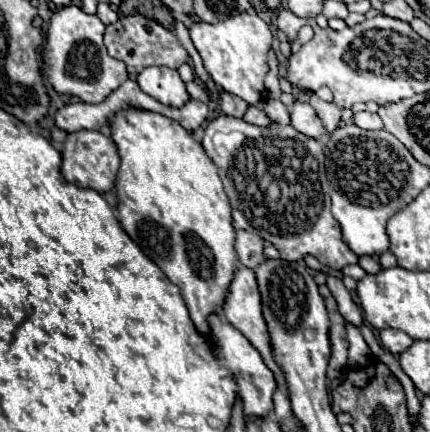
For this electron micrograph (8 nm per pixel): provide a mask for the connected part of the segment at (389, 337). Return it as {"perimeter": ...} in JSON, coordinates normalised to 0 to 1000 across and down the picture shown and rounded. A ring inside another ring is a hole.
{"perimeter":[[[914,759],[886,764],[881,782],[886,782],[891,806],[900,806],[914,824],[928,824],[937,810],[947,810],[947,806],[960,796],[960,782],[956,782],[956,778],[947,778],[947,773],[933,769],[933,764],[914,764]]]}

